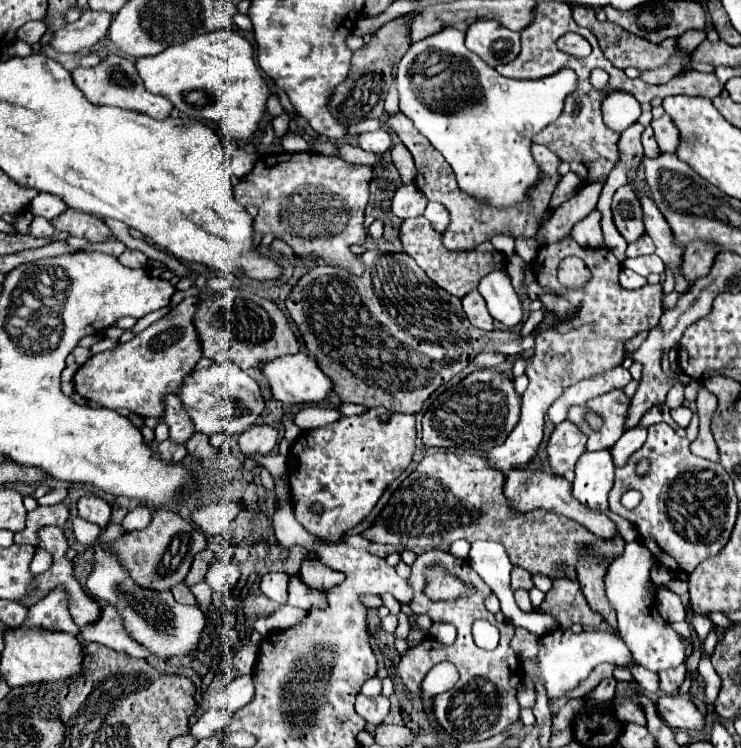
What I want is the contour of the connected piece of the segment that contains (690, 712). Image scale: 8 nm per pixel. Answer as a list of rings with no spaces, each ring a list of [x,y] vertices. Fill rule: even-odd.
[[[660,697],[658,711],[668,727],[682,731],[706,731],[706,717],[688,697]]]

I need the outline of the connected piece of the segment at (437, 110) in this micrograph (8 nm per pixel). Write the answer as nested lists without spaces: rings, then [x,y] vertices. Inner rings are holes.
[[[446,27],[436,35],[412,43],[398,63],[396,87],[400,109],[412,119],[416,129],[440,149],[456,173],[460,189],[488,205],[508,207],[522,201],[528,189],[540,179],[540,169],[530,153],[532,137],[558,119],[566,95],[576,87],[576,73],[572,69],[562,69],[538,81],[506,79],[476,53],[466,49],[462,31]],[[430,55],[438,55],[438,61],[444,61],[444,65],[454,59],[458,59],[460,65],[456,65],[452,73],[442,71],[426,77],[424,69],[424,75],[410,77],[406,61],[416,59],[416,65],[422,65],[424,57]]]

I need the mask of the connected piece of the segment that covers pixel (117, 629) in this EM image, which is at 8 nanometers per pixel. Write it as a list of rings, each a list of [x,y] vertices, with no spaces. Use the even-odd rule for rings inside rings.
[[[106,605],[102,611],[100,621],[96,621],[92,627],[86,627],[80,631],[80,635],[84,637],[84,641],[96,641],[102,643],[114,651],[120,653],[128,653],[136,659],[146,659],[148,653],[144,651],[144,647],[140,647],[140,643],[136,643],[136,639],[132,639],[128,635],[128,631],[124,631],[120,613],[116,611],[116,607]]]

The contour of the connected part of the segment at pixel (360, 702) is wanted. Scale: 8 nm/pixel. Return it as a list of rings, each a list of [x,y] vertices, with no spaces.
[[[358,695],[356,697],[356,713],[362,715],[372,725],[380,725],[384,717],[388,715],[388,709],[390,709],[390,701],[384,695],[378,695],[378,697]]]

